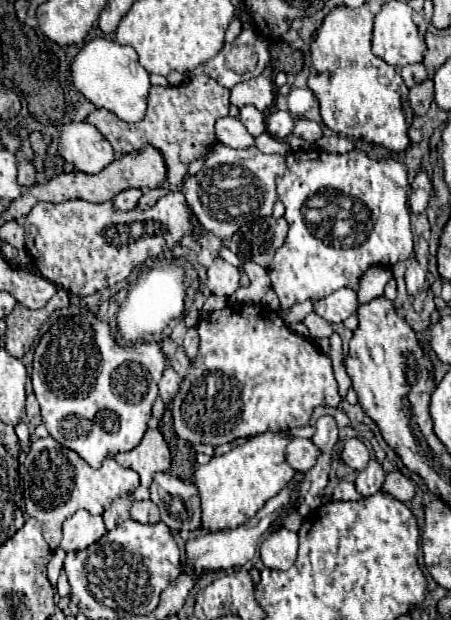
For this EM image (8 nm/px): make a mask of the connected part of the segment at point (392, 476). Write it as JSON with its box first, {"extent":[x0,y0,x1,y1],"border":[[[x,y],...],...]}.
{"extent":[382,471,414,503],"border":[[[394,471],[394,473],[388,473],[386,475],[386,481],[382,485],[382,493],[406,503],[414,497],[414,485],[400,473],[400,471]]]}

